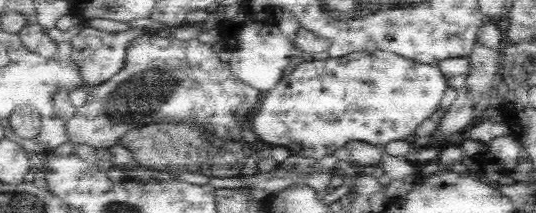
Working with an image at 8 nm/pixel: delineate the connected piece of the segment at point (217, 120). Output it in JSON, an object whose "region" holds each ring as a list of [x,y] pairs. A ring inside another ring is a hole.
{"region":[[[143,35],[127,51],[127,63],[113,79],[87,89],[89,99],[77,109],[75,119],[67,123],[69,141],[91,145],[101,153],[119,145],[123,135],[133,127],[147,125],[157,119],[187,121],[195,119],[211,131],[211,135],[227,141],[243,141],[239,127],[241,117],[249,119],[259,105],[261,91],[241,83],[227,63],[221,63],[211,45],[197,39],[179,41],[157,35]],[[239,119],[239,121],[237,121]]]}

